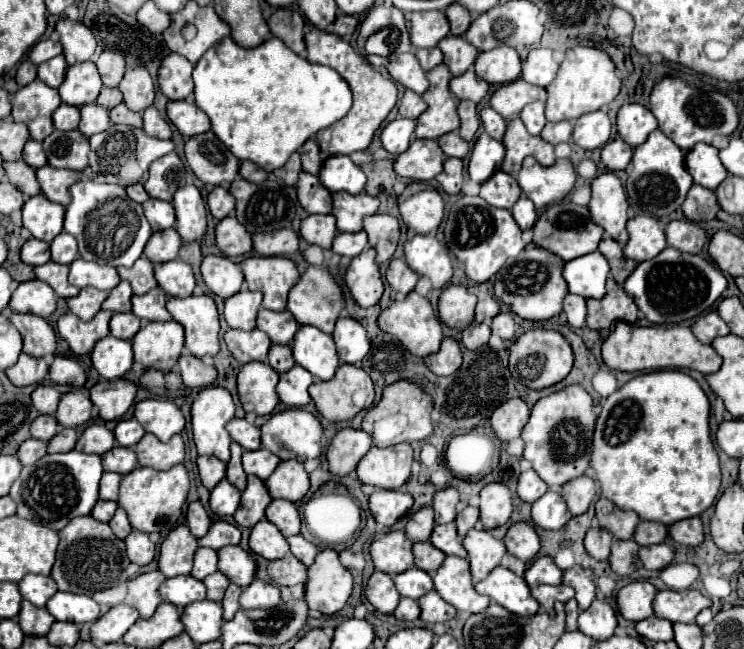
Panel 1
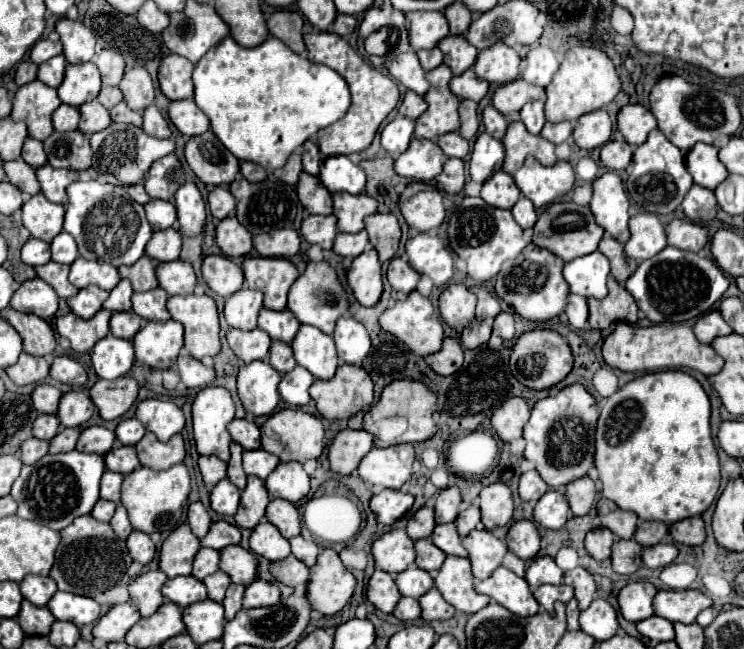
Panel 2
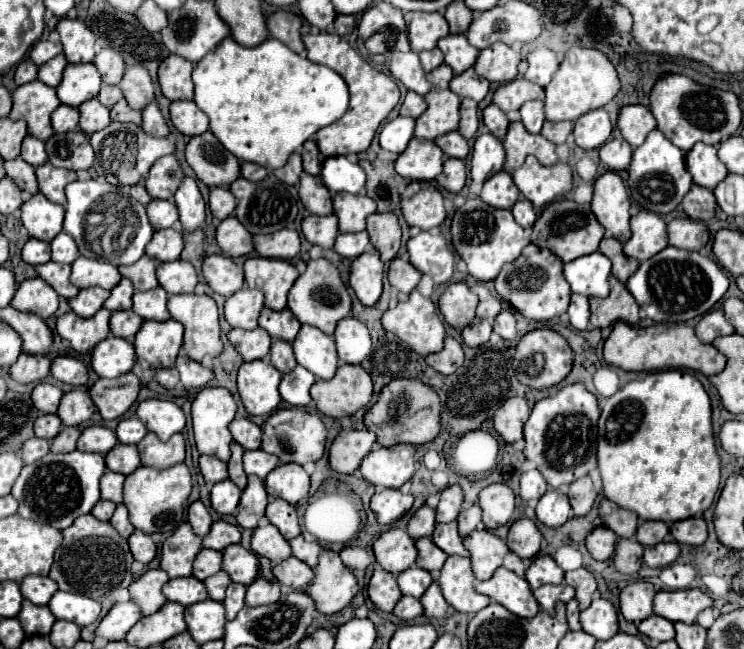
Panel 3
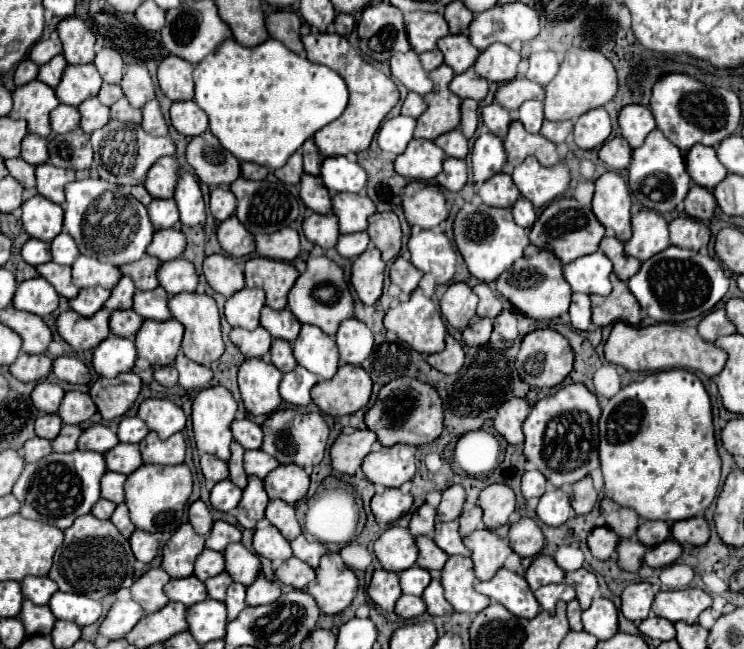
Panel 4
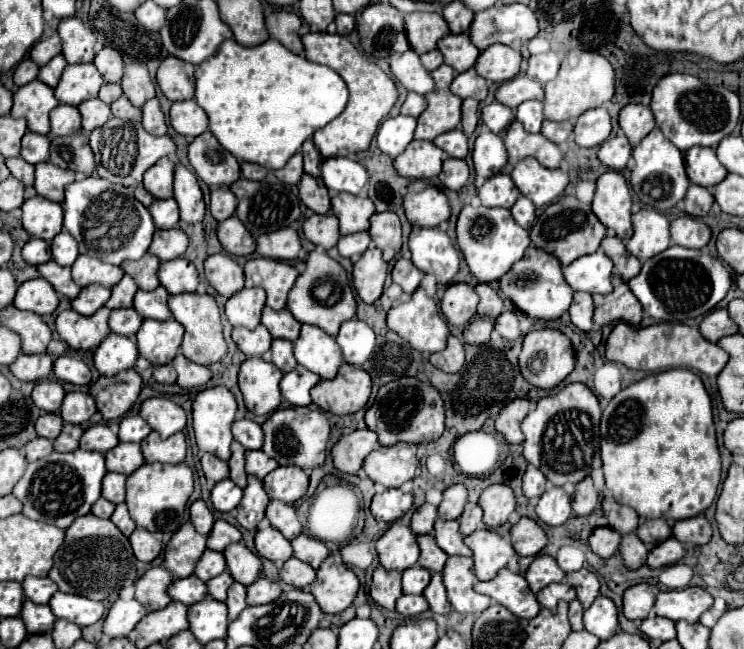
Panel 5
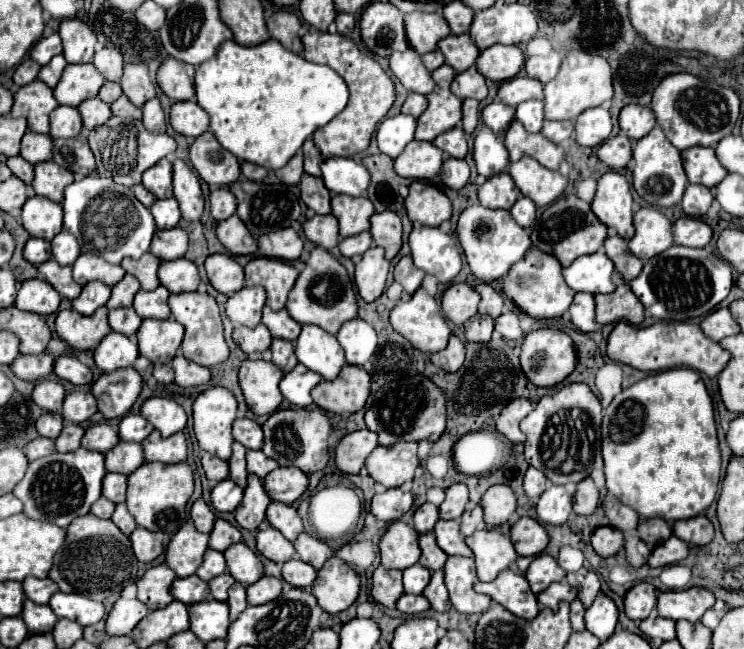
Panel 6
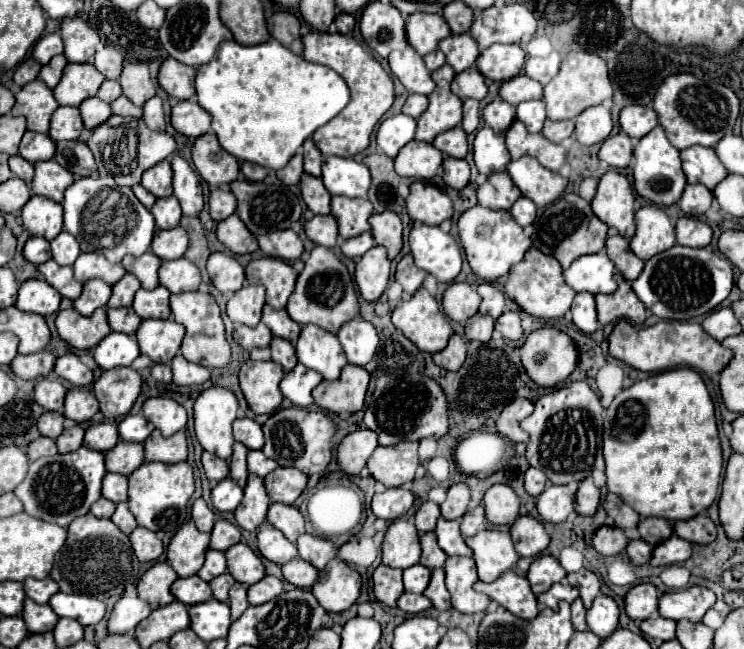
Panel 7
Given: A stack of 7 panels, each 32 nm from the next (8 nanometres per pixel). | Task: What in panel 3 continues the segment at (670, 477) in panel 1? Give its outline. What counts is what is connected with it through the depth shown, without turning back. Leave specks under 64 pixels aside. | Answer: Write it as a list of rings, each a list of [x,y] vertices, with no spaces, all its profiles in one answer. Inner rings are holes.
[[[684,370],[652,372],[642,380],[632,380],[610,396],[598,420],[598,470],[604,496],[620,508],[628,508],[642,520],[662,520],[674,524],[700,516],[710,508],[720,486],[720,458],[712,436],[712,408],[702,384]]]

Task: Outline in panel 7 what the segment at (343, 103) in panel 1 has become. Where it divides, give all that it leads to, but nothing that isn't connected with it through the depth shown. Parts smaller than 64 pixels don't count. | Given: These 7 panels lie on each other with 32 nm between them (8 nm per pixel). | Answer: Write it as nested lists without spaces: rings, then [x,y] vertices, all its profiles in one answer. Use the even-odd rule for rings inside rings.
[[[274,38],[256,46],[222,42],[216,58],[196,70],[198,104],[212,116],[212,132],[224,150],[240,162],[280,170],[320,126],[350,102],[342,76],[322,64],[310,64]]]

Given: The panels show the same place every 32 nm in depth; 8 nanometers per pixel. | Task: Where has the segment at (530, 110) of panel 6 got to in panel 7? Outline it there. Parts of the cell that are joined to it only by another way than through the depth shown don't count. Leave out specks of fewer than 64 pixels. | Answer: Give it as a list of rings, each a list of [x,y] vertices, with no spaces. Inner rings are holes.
[[[528,100],[518,104],[516,108],[516,118],[530,130],[530,132],[540,132],[542,124],[546,120],[546,108],[542,100]]]

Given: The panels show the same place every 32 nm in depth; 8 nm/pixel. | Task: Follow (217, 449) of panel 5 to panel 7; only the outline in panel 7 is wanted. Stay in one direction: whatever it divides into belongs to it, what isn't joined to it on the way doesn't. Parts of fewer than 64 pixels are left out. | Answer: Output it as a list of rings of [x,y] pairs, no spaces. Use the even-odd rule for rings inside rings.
[[[212,386],[194,402],[194,430],[200,446],[224,460],[232,456],[232,422],[236,420],[238,400],[226,390]]]

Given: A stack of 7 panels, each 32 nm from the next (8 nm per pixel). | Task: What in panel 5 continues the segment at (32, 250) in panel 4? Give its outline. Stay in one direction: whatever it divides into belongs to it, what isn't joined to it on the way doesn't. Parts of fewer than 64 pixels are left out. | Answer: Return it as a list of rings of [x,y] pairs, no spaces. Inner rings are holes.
[[[30,238],[22,248],[22,258],[32,266],[48,262],[50,260],[50,242]]]

